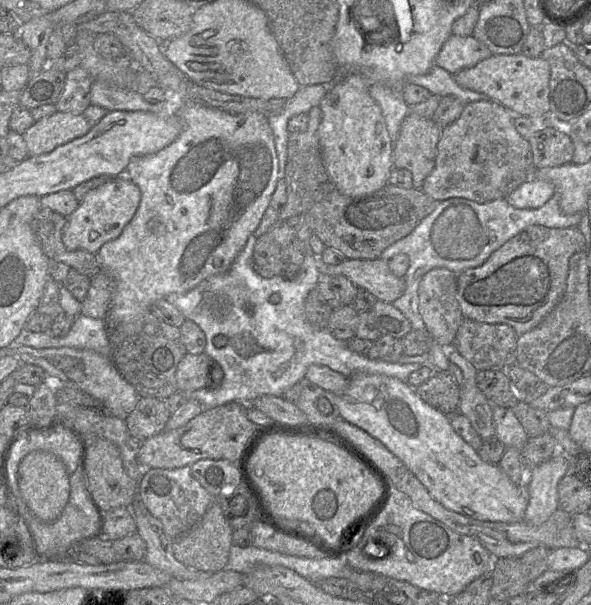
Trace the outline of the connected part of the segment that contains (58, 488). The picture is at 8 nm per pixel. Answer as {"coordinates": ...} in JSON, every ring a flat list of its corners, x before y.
{"coordinates":[[48,451,30,452,19,464,17,480,26,505,39,520,51,523,58,519,70,494,69,475,59,458]]}

